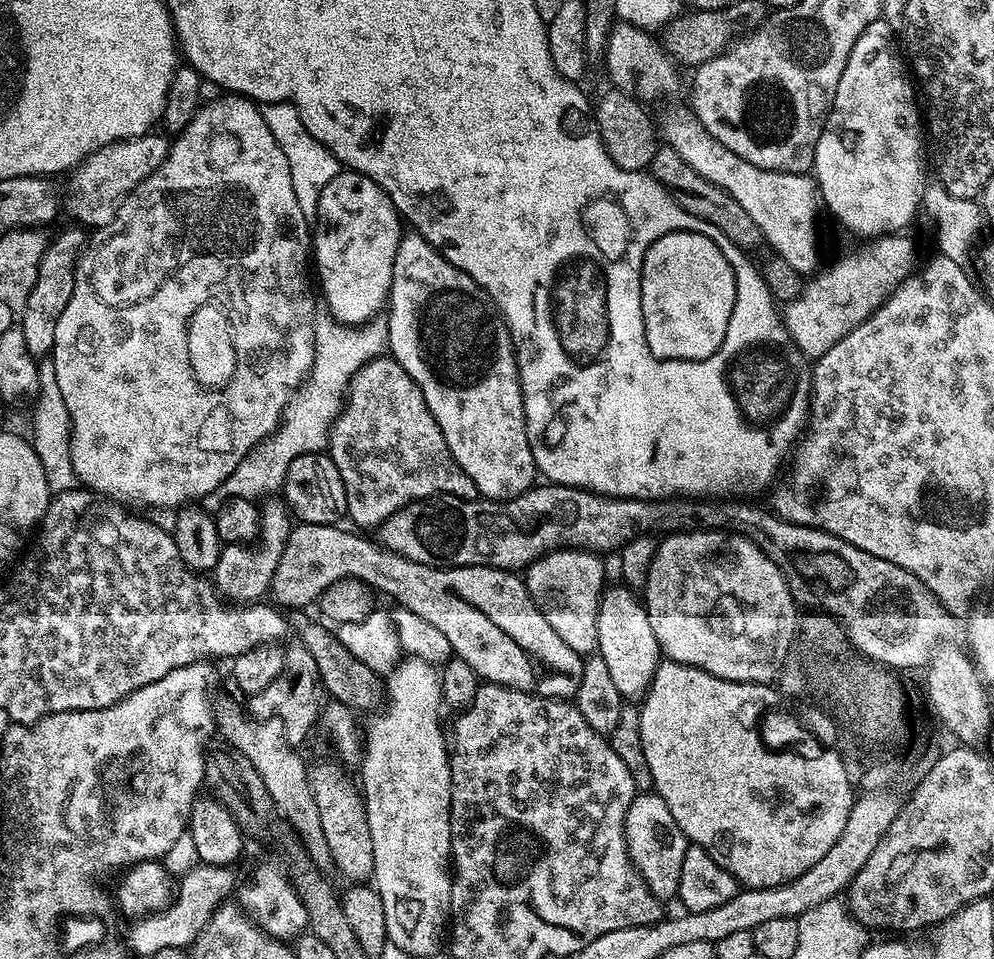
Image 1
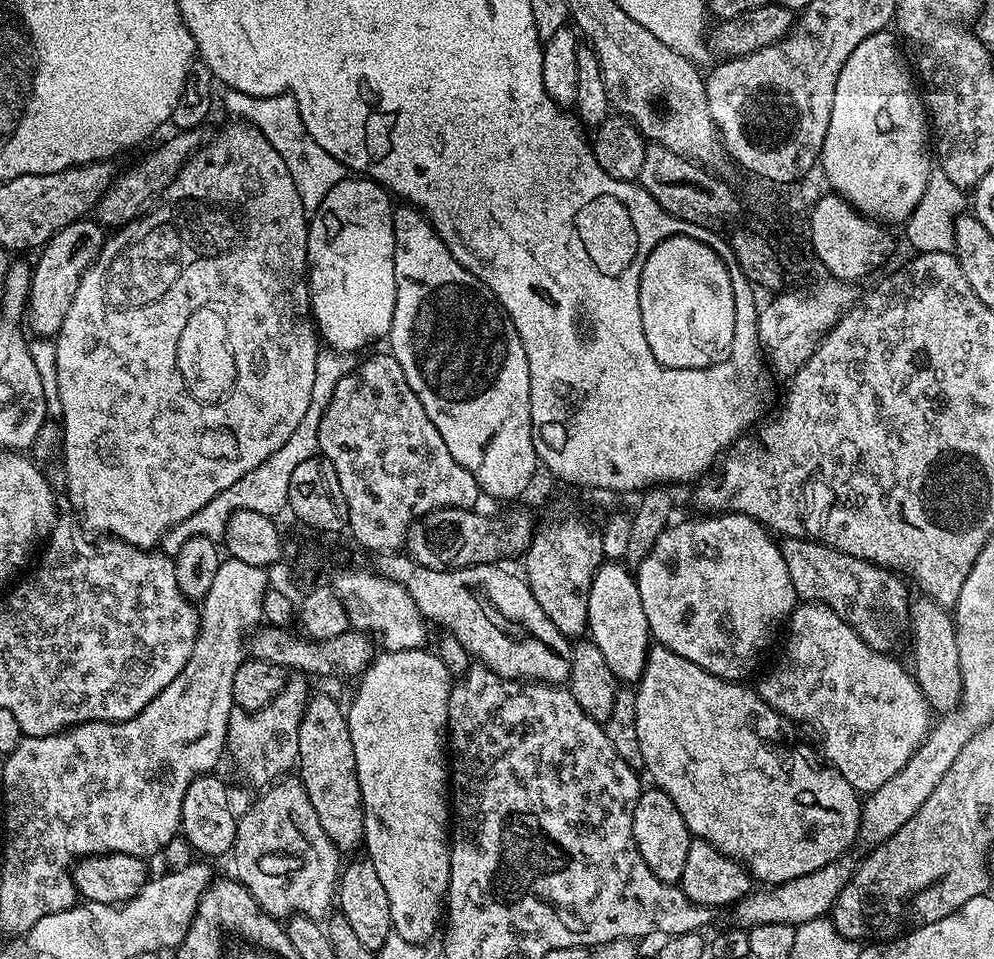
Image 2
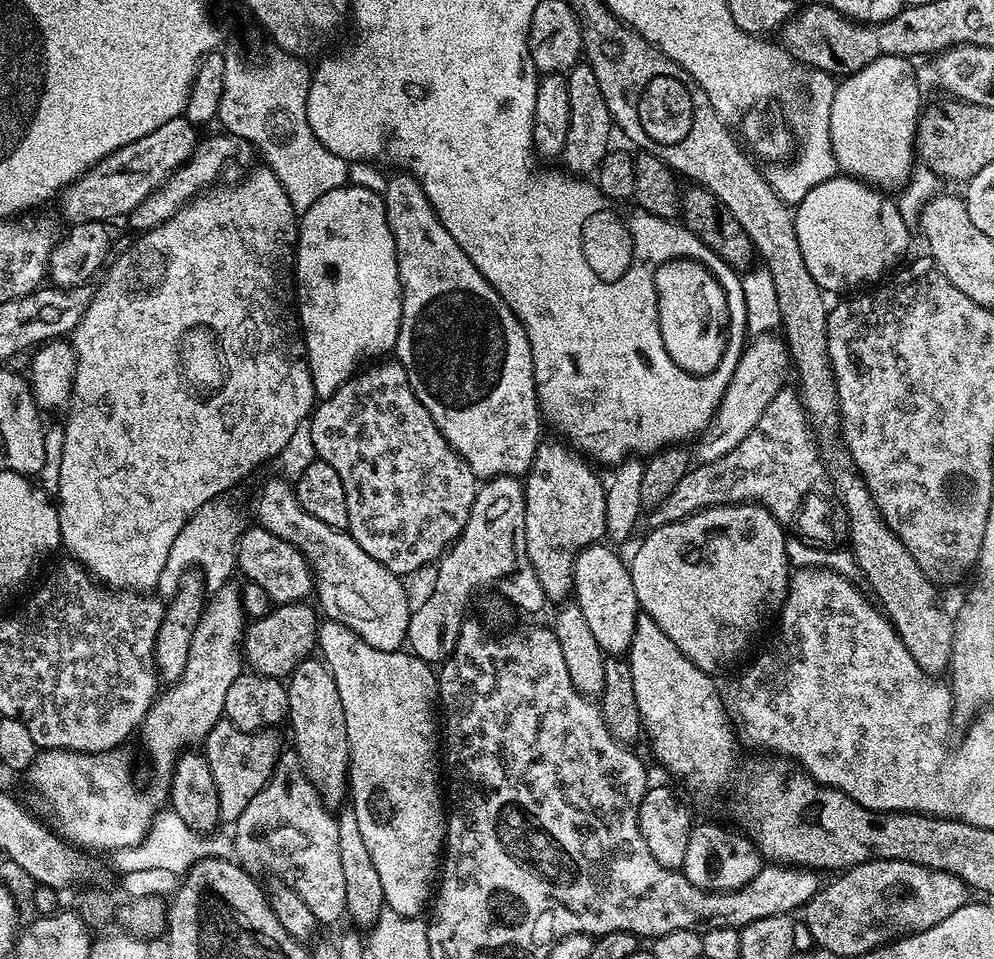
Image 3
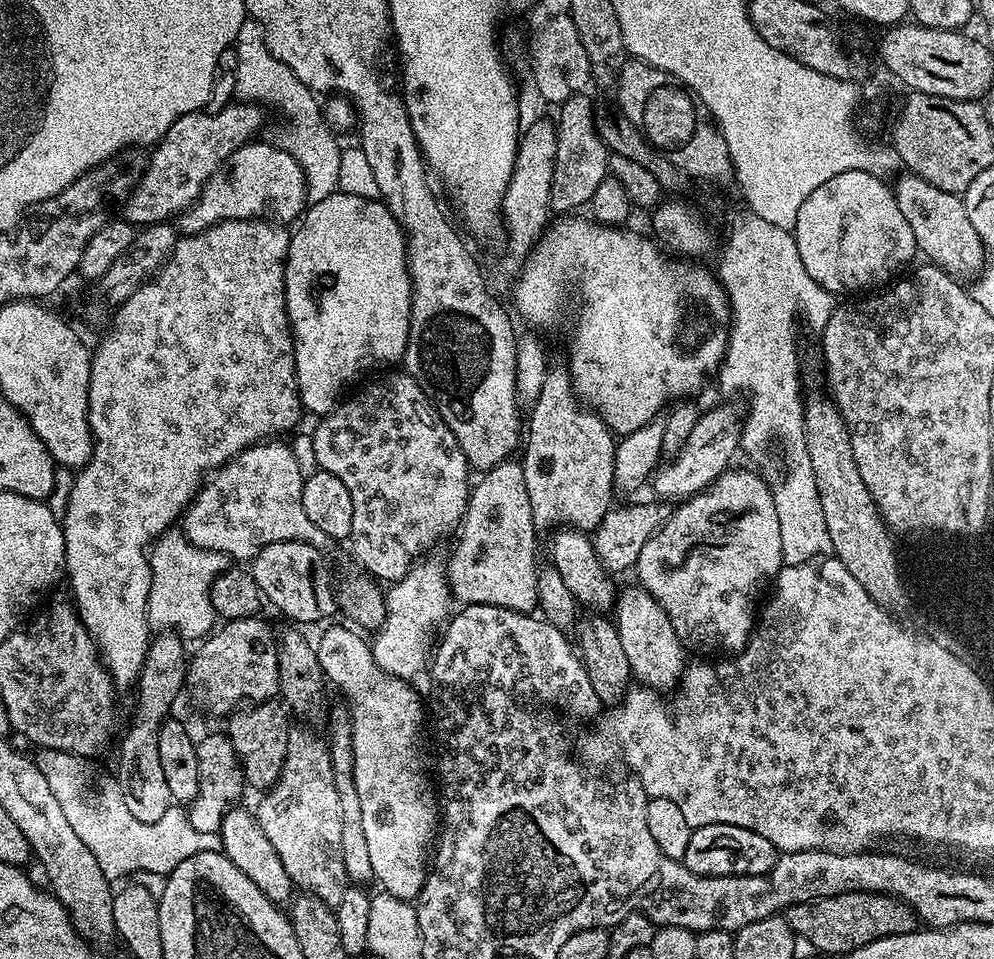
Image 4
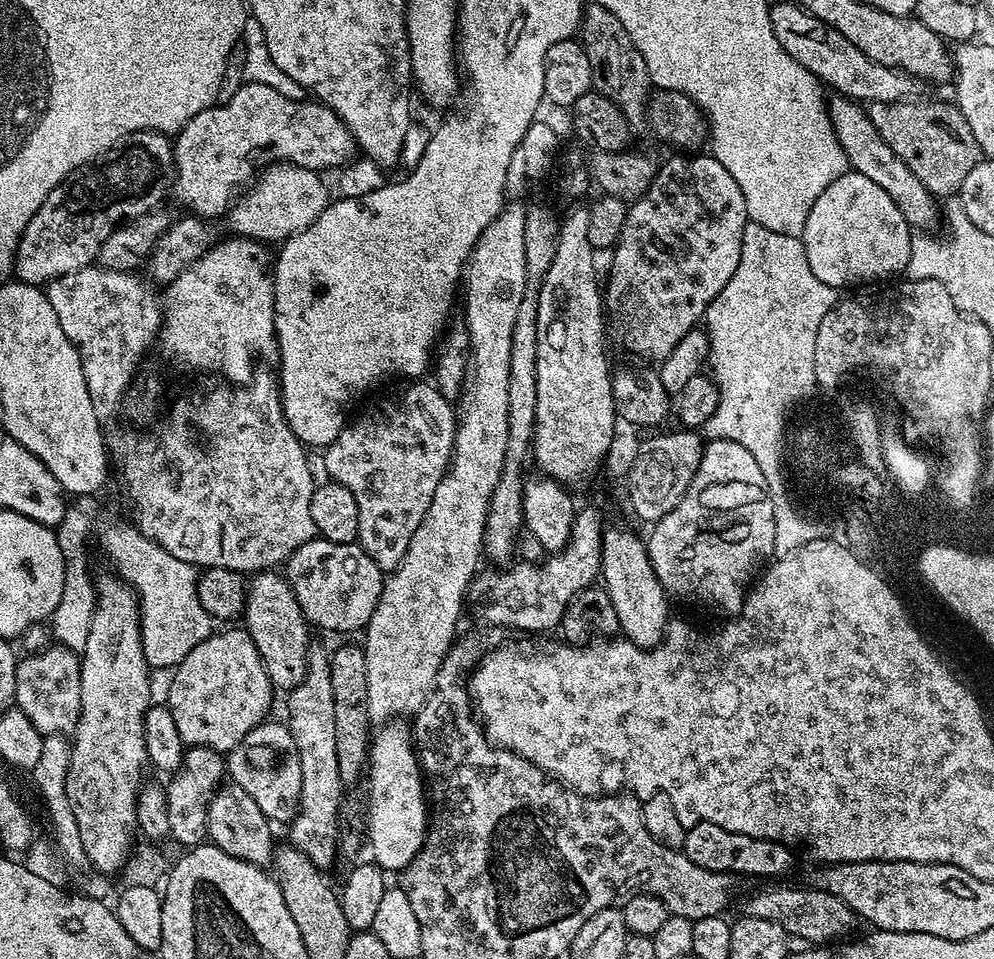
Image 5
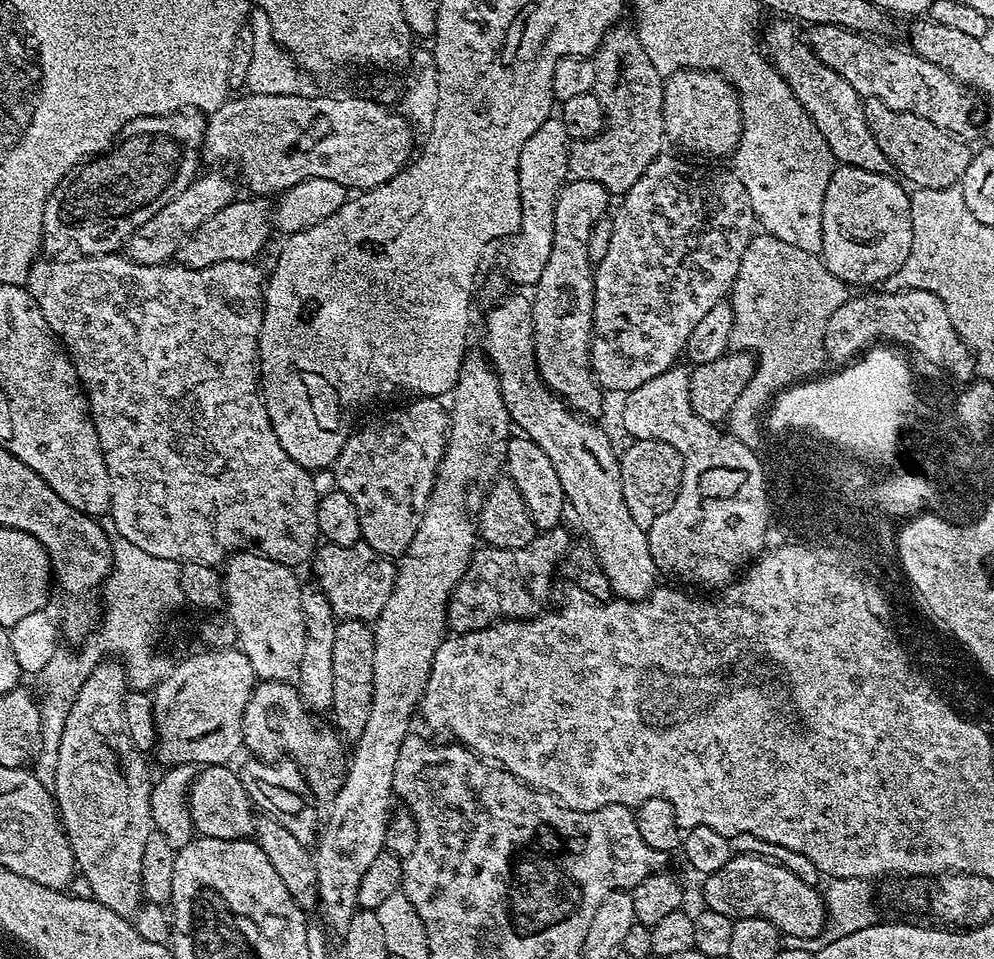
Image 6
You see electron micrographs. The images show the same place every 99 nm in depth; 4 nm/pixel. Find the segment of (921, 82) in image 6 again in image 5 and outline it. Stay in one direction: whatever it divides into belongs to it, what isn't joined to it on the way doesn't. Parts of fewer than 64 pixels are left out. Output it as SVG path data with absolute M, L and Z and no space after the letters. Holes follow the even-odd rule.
M791 2L773 3L770 7L770 26L774 30L774 38L778 38L778 46L794 58L810 74L814 74L821 85L827 86L833 93L847 96L857 102L878 101L894 103L907 101L912 91L918 86L914 76L898 68L879 65L866 56L854 43L847 41L834 27L814 18L806 10L794 6Z

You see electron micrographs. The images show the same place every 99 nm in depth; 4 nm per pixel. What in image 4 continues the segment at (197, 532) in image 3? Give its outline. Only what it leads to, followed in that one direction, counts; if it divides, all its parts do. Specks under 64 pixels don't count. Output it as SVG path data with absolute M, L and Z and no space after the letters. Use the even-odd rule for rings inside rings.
M179 539L170 541L168 545L164 545L164 542L157 543L151 549L152 585L148 595L148 622L153 629L160 628L156 630L171 630L184 638L189 638L188 636L204 638L213 631L212 623L218 620L211 602L212 583L229 567L230 560L221 552L211 552L196 544L188 543L187 539Z

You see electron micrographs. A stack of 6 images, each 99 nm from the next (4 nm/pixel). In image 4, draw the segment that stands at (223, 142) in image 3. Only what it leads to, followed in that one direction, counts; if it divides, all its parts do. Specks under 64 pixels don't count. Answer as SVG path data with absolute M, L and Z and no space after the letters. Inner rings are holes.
M256 143L242 144L225 155L204 185L194 205L197 225L200 228L223 224L226 220L251 217L251 212L258 211L263 204L268 208L288 204L288 212L293 218L299 217L305 211L304 175L296 159L286 155L285 149L275 143Z

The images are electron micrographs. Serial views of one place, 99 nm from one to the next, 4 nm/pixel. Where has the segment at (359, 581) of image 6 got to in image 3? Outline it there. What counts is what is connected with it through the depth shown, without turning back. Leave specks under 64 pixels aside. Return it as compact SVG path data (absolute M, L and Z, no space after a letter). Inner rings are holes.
M259 526L245 527L238 537L236 562L239 571L244 571L243 579L262 586L273 605L304 602L309 599L308 595L313 595L314 575L311 564L299 549L270 534L270 530Z

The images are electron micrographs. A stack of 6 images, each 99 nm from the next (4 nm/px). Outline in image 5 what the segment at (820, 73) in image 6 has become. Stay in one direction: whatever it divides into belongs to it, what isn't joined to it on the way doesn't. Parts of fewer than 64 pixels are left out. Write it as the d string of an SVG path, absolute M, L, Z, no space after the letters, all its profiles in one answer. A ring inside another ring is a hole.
M836 94L830 100L830 115L836 129L836 137L848 158L851 171L870 178L870 182L877 186L882 186L882 190L886 190L886 194L894 198L898 210L902 210L902 218L906 218L906 222L913 229L935 229L932 227L942 220L941 209L940 212L936 209L937 197L928 192L926 186L911 173L910 167L906 166L906 163L902 162L902 159L898 158L882 140L867 114L865 105L849 100L847 96Z

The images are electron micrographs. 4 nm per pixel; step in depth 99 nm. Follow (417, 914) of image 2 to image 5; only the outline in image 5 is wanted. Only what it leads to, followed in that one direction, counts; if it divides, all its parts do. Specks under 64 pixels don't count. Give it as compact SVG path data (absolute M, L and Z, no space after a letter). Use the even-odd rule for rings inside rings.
M389 721L385 725L381 725L371 737L371 741L369 743L369 758L367 761L367 769L366 769L366 782L368 780L368 836L366 832L366 840L372 843L372 856L371 859L374 863L379 866L379 868L383 868L385 873L388 874L399 874L403 872L404 867L410 863L411 860L414 859L419 852L424 849L424 837L428 834L428 825L430 823L430 804L426 799L426 781L422 775L422 769L420 766L420 762L415 751L415 747L412 741L412 732L411 729L408 729L402 725L401 721Z

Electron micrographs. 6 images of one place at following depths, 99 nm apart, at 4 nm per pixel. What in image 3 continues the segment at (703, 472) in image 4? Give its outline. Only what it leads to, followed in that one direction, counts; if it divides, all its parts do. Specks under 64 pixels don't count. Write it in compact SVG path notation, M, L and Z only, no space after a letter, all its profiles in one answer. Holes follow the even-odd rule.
M760 334L753 340L756 341L753 344L751 341L740 356L738 366L734 370L728 389L724 391L724 397L712 418L712 423L695 441L697 444L694 456L701 464L709 464L730 454L730 450L734 450L734 446L738 446L738 442L742 442L742 438L746 438L746 434L754 430L758 418L762 418L762 410L766 410L766 406L770 406L770 402L781 395L784 367L789 367L790 364L787 343L776 334Z

